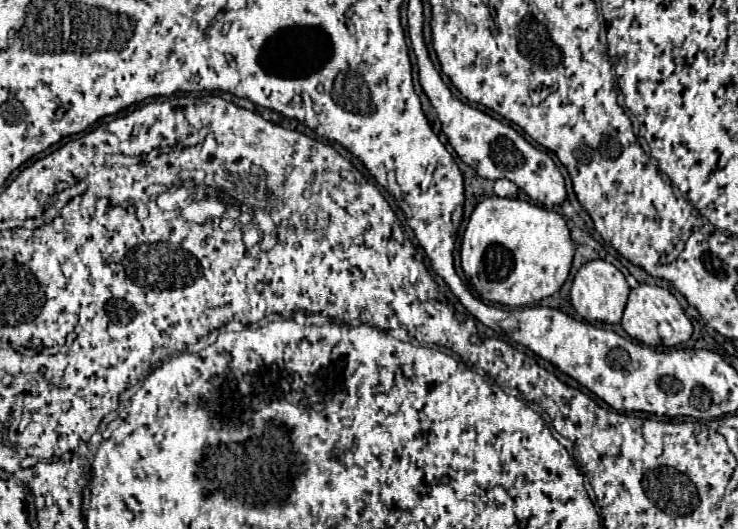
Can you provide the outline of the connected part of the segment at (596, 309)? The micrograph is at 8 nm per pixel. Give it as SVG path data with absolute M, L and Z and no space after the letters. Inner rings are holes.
M603 259L585 263L577 271L571 291L569 291L573 309L589 323L597 323L597 321L599 323L619 323L625 303L627 303L627 295L629 295L629 285L627 285L623 273L615 265L611 265Z

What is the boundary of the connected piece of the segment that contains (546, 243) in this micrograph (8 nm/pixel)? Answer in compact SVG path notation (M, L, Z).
M489 197L481 201L463 233L461 265L481 299L507 307L525 307L561 289L573 261L573 241L565 219L541 205Z

